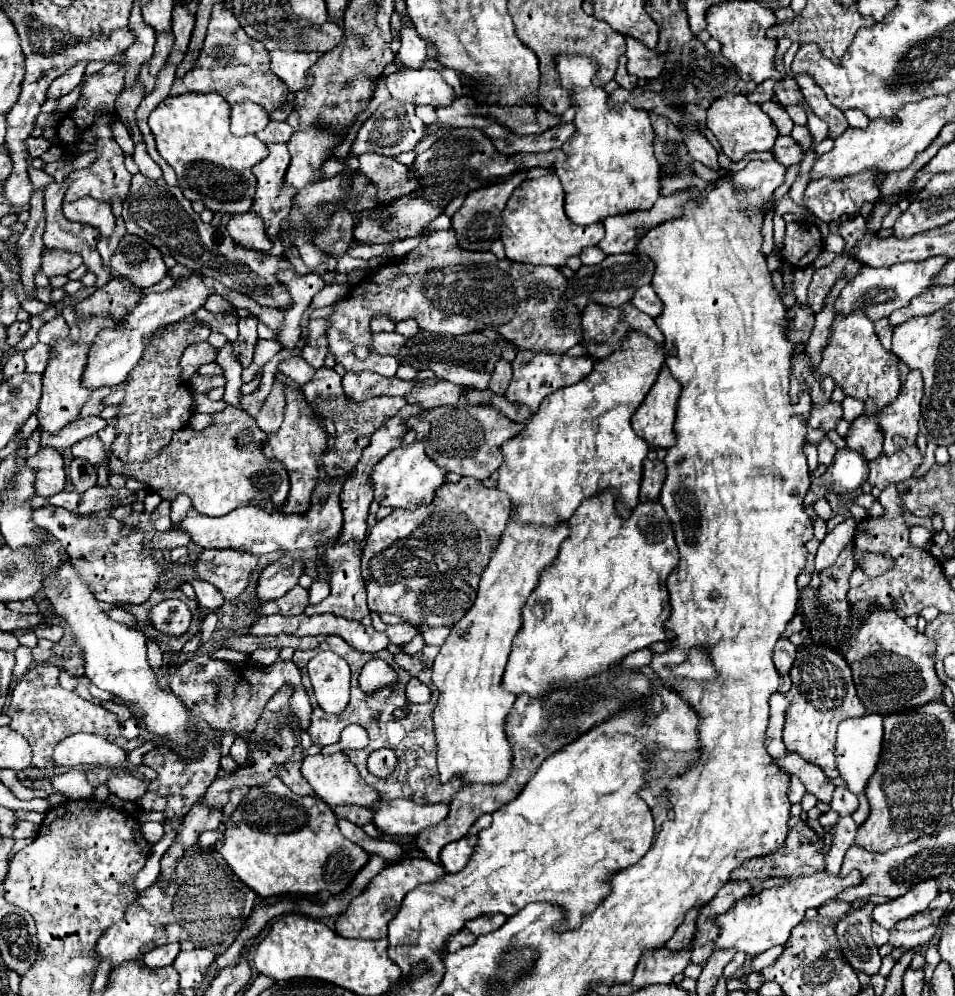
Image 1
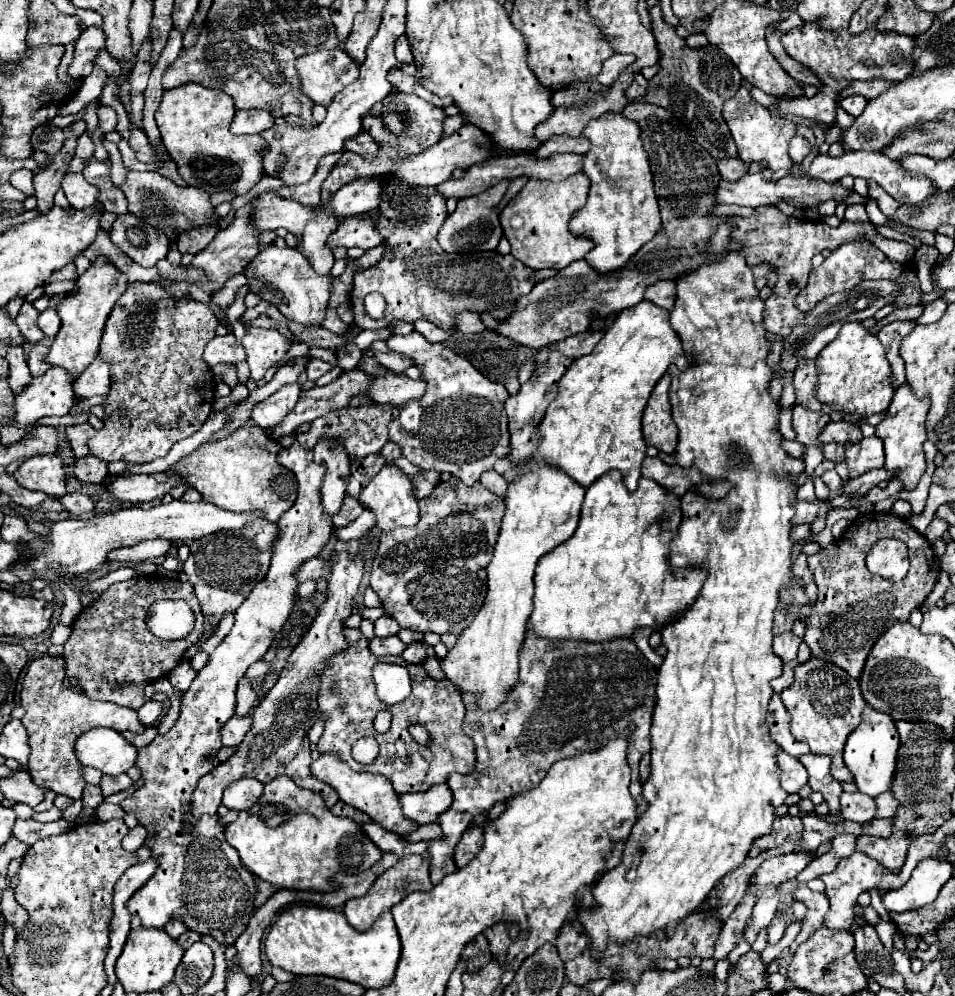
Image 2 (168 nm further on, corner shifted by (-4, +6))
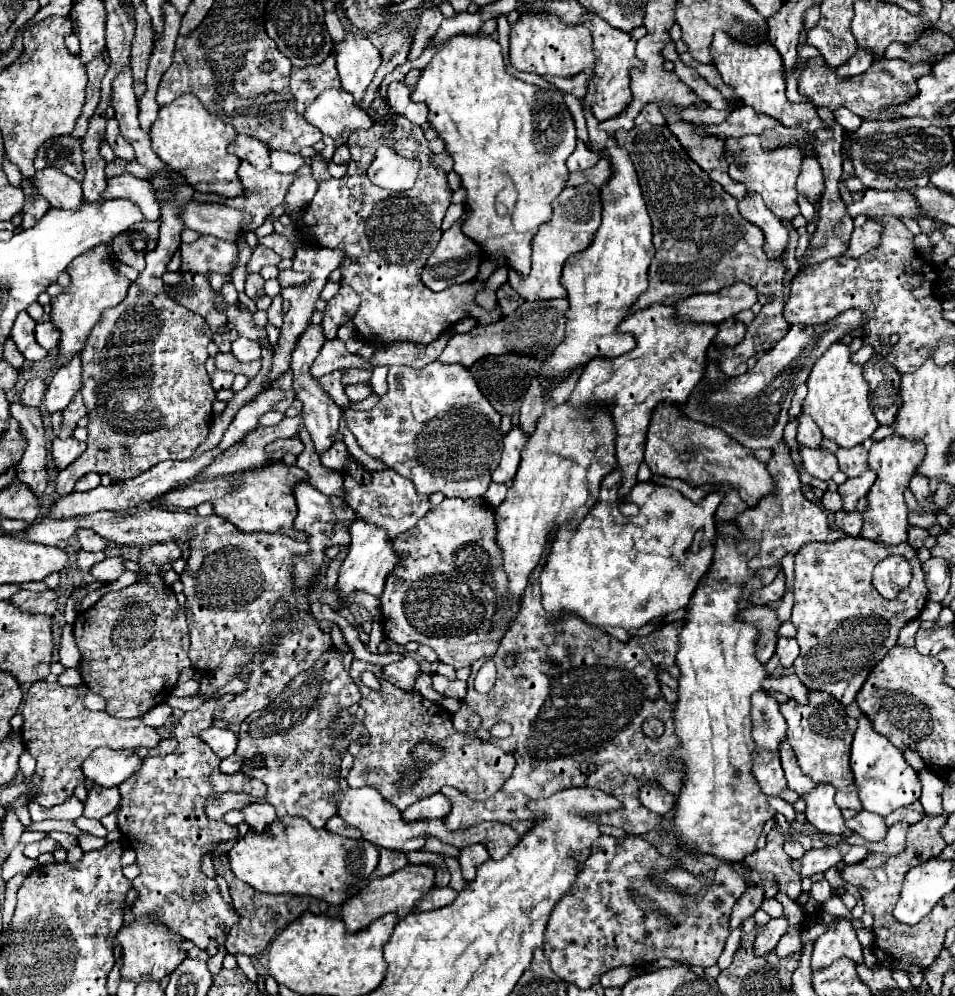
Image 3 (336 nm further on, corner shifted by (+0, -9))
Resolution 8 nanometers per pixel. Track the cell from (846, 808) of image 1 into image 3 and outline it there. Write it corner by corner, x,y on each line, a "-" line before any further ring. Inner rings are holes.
858,812
854,818
846,820
846,826
852,830
852,832
858,832
860,836
864,836
866,840
870,842
880,842
886,838
886,832
888,832
888,826
884,822
882,816
878,814
872,814
872,812

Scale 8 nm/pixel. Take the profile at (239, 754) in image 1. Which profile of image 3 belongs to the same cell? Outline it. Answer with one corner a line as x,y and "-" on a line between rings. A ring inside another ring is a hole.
220,726
206,728
204,732
200,732
200,738
202,738
220,758
230,756
230,754
236,750
236,742
238,742
238,736
236,736
232,730
220,728

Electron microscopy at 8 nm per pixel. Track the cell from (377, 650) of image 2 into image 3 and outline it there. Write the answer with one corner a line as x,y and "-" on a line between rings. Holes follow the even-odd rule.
412,656
402,658
400,662
394,662
390,666
384,666
384,678
392,684
396,684
402,690
410,690
416,692
414,682
420,676
420,666

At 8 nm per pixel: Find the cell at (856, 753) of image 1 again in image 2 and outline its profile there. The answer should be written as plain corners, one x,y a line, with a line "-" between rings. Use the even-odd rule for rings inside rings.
866,707
862,715
862,723
854,729
852,735
848,735
848,741
844,745
844,763
854,775
854,783
858,791
870,797
876,797
888,791
892,783
894,767
896,767
898,745
900,745
900,739
892,717
888,717
888,713
880,713
880,711
874,711
872,707

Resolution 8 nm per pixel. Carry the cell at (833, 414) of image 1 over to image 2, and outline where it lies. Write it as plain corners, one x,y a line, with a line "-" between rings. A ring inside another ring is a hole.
842,419
842,421
830,421
826,425
826,429
823,429
820,433
819,439
823,443
830,441
830,443
844,445
848,441
852,441
852,443
860,441
862,433
860,433
860,425
858,423
848,423
846,419

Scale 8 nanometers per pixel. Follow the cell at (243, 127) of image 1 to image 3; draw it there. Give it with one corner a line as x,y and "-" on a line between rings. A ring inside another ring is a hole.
238,134
236,140
228,146
228,152
238,156
240,160
248,160
256,170
270,168
270,150
260,140
252,136

